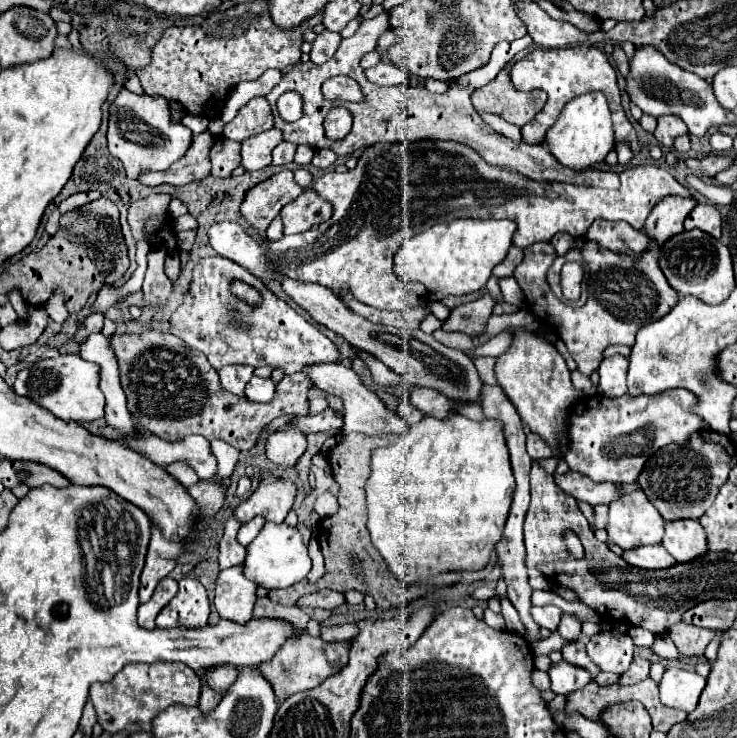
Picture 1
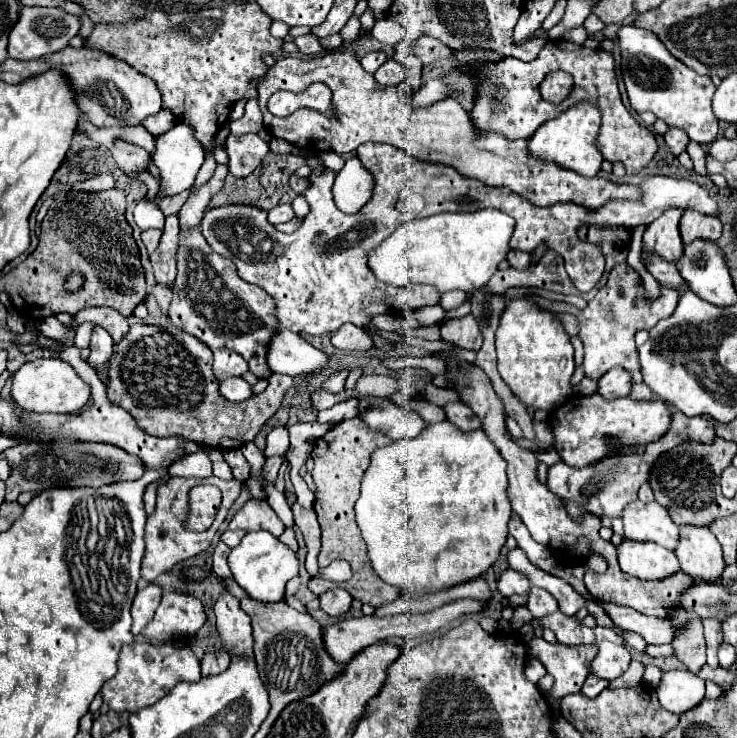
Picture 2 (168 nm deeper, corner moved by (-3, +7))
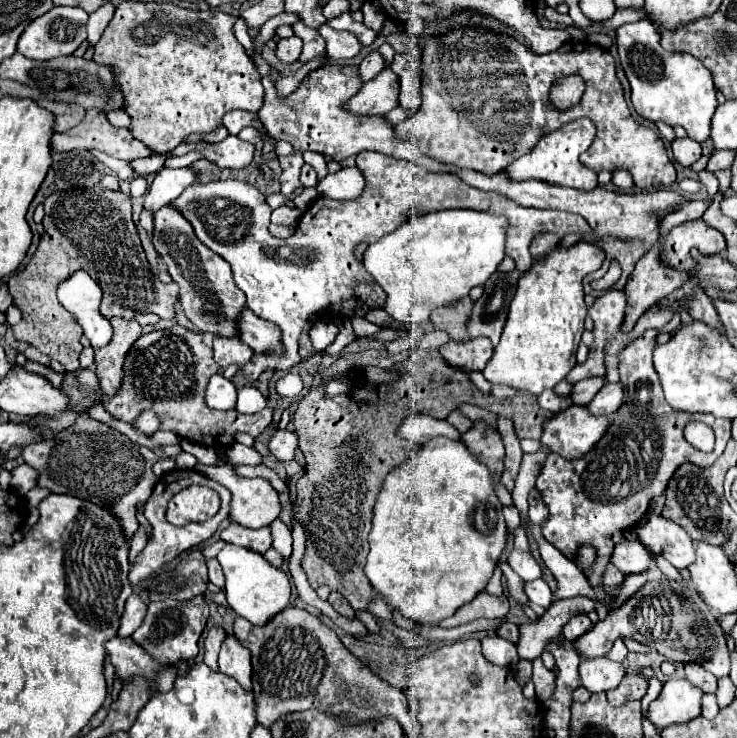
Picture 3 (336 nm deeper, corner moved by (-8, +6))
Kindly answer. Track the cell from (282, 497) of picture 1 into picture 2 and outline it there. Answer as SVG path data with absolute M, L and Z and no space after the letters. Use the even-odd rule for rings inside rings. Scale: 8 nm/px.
M251 500L245 502L245 506L231 518L229 528L231 530L245 530L245 532L267 530L273 536L281 536L283 530L285 530L283 522L271 510L271 506L269 506L267 500L263 504L253 504Z

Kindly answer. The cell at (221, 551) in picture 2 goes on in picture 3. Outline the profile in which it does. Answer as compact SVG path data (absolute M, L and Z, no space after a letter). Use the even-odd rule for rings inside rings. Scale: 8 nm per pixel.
M208 559L208 575L210 575L210 581L216 585L216 587L224 587L224 573L222 573L222 567L218 565L218 559Z

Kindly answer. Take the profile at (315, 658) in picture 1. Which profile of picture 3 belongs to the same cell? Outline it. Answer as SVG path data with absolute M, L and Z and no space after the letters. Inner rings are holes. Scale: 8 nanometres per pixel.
M482 591L482 593L478 593L478 597L474 597L474 601L458 607L454 615L442 619L438 623L438 627L452 629L452 627L482 619L482 617L484 619L502 619L506 615L508 615L508 599L504 595L494 597L494 595L488 595Z

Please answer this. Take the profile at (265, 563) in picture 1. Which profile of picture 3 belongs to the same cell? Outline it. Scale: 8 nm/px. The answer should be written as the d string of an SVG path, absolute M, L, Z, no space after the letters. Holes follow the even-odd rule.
M226 545L218 553L218 561L226 575L226 601L228 605L242 617L246 617L252 625L264 625L276 613L290 605L292 585L290 577L274 567L262 553L254 553L252 549L242 549L238 545Z

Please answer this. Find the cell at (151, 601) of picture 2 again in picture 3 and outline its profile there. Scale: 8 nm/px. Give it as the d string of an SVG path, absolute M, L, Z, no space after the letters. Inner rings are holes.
M130 595L120 621L118 637L130 637L130 633L134 633L134 629L138 629L138 625L146 619L146 609L148 605L142 601L140 595Z

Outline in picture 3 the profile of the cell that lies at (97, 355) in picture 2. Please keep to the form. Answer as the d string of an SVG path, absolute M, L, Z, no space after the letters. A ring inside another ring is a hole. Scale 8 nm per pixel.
M78 269L78 273L72 273L66 281L62 281L62 285L58 285L58 301L82 325L84 335L88 337L94 349L108 345L112 337L110 321L102 317L98 311L100 299L102 299L102 289L82 269Z

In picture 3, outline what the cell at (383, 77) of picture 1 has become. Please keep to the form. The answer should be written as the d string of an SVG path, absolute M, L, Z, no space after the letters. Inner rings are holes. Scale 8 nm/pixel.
M386 67L346 103L346 109L358 115L386 115L398 107L398 75Z

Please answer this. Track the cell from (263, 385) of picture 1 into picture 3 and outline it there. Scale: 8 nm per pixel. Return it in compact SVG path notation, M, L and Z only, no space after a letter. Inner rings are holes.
M216 373L206 387L206 403L212 409L228 411L236 407L236 385L224 375Z

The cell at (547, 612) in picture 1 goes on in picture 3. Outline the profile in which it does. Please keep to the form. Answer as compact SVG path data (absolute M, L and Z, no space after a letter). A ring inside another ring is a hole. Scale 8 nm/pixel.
M534 579L530 583L524 583L524 591L532 603L536 603L544 609L548 609L552 605L552 591L542 579Z

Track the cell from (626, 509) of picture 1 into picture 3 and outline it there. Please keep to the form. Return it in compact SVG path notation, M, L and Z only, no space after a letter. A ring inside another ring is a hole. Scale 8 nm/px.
M646 515L638 521L634 533L652 553L662 555L676 569L694 563L694 541L678 523L662 515Z

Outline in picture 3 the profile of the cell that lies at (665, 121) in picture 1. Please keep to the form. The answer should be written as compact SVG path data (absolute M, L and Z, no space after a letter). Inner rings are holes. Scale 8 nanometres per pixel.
M690 137L674 139L674 141L672 141L672 153L674 153L674 159L676 159L680 165L684 165L684 167L690 167L692 163L696 163L696 161L702 157L700 143L696 143L696 141L690 139Z

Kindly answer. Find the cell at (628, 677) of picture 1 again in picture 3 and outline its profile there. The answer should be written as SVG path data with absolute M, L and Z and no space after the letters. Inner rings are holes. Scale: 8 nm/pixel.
M634 673L634 675L626 675L622 679L622 683L616 689L606 691L606 695L612 705L624 705L632 699L642 699L646 689L648 689L646 677L642 677L640 673Z

